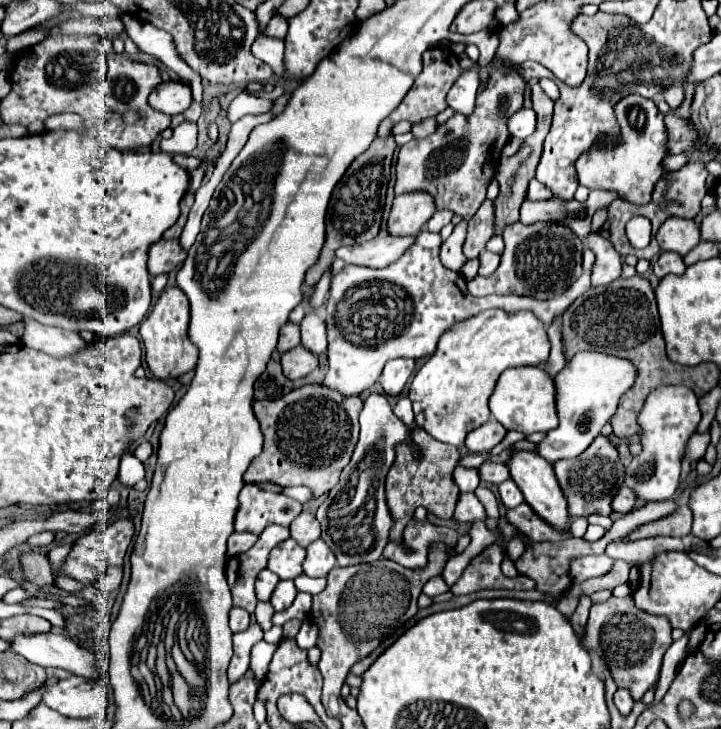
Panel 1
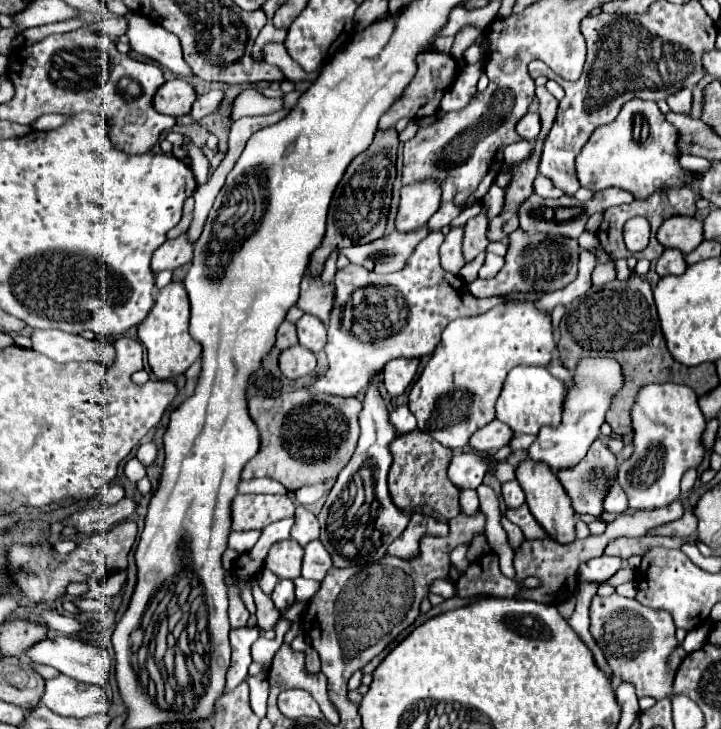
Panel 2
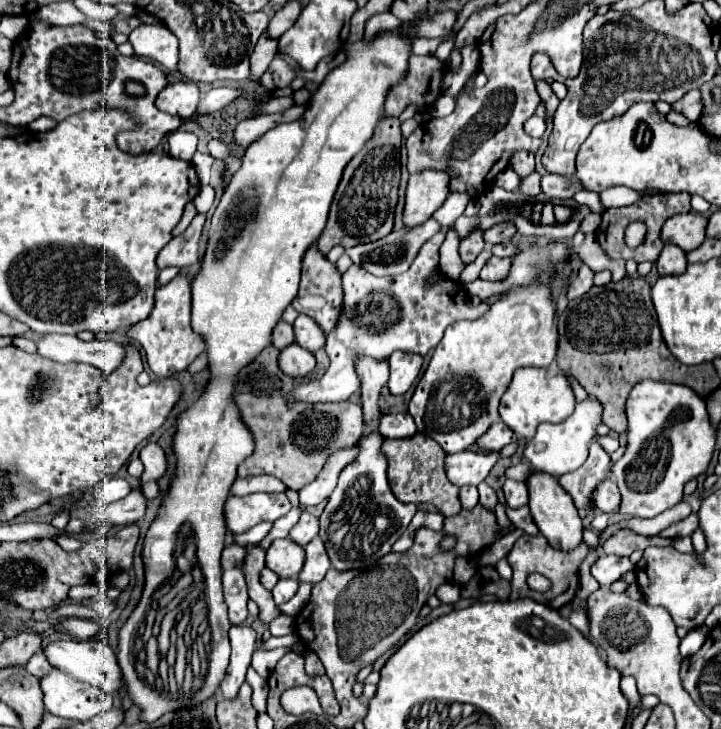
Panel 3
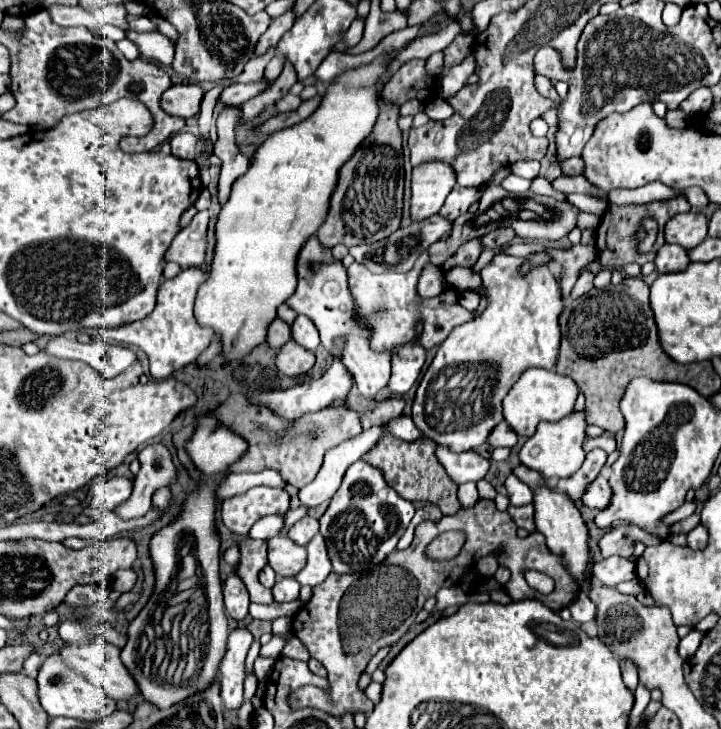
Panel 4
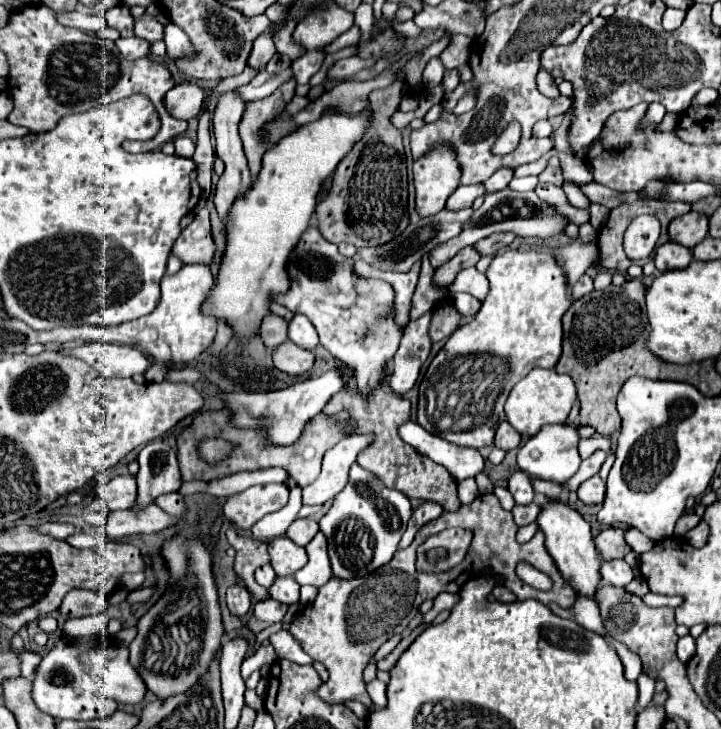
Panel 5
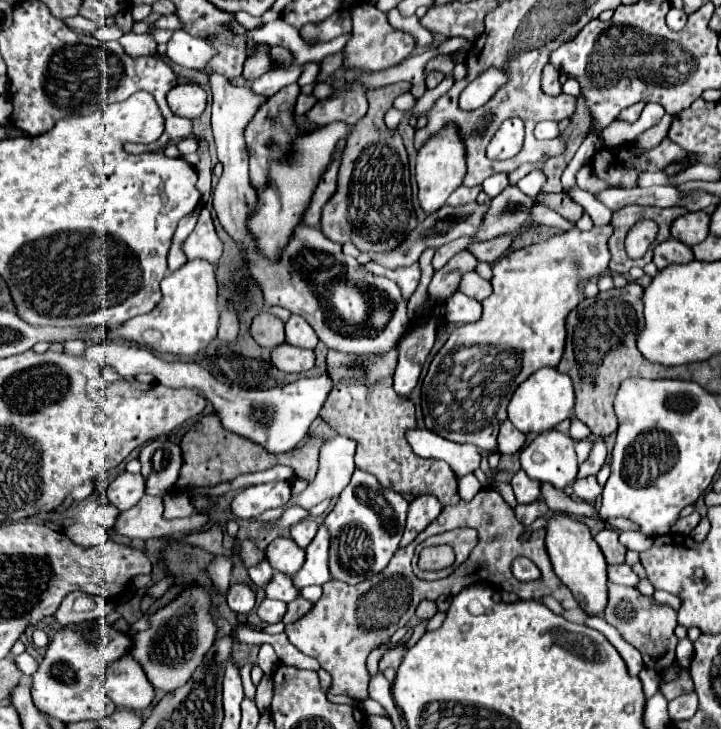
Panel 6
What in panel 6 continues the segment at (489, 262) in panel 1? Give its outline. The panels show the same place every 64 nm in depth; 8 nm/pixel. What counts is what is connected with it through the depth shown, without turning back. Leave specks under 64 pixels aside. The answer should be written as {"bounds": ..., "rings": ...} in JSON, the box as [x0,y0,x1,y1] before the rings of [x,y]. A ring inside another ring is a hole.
{"bounds":[422,226,612,450],"rings":[[[594,226],[590,232],[580,232],[578,228],[570,230],[570,232],[564,232],[560,236],[552,236],[548,238],[546,242],[540,242],[540,244],[532,244],[532,246],[526,246],[526,248],[520,248],[520,250],[514,250],[514,252],[508,252],[504,258],[500,258],[500,262],[494,262],[492,264],[492,288],[494,292],[482,302],[484,306],[484,312],[482,312],[482,318],[478,322],[472,322],[472,324],[460,324],[448,338],[448,342],[440,348],[440,352],[434,356],[430,368],[428,368],[428,374],[424,376],[422,380],[422,414],[424,414],[424,424],[430,432],[434,434],[440,434],[442,438],[448,438],[452,442],[460,442],[460,444],[476,444],[480,450],[496,450],[496,436],[498,436],[498,428],[500,428],[500,422],[506,420],[506,404],[514,392],[514,388],[524,382],[532,372],[536,372],[538,368],[544,368],[544,366],[550,366],[550,368],[556,368],[560,358],[562,358],[562,352],[564,352],[564,340],[566,340],[566,316],[572,308],[578,306],[578,302],[582,300],[580,296],[580,290],[578,290],[578,282],[584,280],[584,278],[594,278],[594,276],[602,276],[602,272],[608,268],[608,262],[610,262],[610,252],[608,252],[608,238],[612,236],[612,226]]]}

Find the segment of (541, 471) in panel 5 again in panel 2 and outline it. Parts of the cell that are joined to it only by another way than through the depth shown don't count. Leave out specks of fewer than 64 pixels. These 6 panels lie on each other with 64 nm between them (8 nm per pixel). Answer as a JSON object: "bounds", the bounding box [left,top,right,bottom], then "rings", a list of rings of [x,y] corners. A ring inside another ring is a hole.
{"bounds":[528,358,624,472],"rings":[[[580,358],[580,364],[574,370],[574,386],[566,390],[562,422],[558,428],[542,428],[538,440],[528,448],[532,460],[546,462],[554,472],[578,464],[590,444],[600,436],[600,426],[606,422],[608,406],[612,404],[614,394],[624,386],[624,370],[616,360],[610,358]]]}

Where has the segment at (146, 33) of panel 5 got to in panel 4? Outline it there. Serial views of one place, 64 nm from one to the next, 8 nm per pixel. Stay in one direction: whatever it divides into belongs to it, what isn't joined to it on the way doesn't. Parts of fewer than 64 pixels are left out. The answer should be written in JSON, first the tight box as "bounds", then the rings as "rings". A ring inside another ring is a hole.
{"bounds":[126,16,156,32],"rings":[[[128,16],[128,28],[126,28],[126,32],[134,32],[134,30],[144,32],[144,30],[154,30],[154,28],[156,28],[156,26],[154,26],[146,16],[140,16],[140,18]]]}

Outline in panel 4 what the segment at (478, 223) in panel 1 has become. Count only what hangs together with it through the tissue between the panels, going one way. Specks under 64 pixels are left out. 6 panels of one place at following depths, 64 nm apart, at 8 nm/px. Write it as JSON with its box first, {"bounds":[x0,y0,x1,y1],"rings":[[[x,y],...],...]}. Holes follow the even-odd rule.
{"bounds":[442,238,482,268],"rings":[[[476,238],[478,242],[468,242],[464,246],[460,246],[460,250],[456,250],[456,254],[452,258],[448,258],[448,262],[442,264],[442,268],[452,268],[452,266],[472,266],[480,252],[482,252],[482,242],[480,238]]]}

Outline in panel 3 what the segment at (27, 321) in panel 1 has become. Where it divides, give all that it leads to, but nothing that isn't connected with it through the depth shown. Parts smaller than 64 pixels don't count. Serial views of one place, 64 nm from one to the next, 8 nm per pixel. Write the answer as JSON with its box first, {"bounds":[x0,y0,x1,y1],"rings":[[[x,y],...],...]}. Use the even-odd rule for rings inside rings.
{"bounds":[38,334,124,374],"rings":[[[44,334],[38,342],[38,352],[56,362],[86,362],[104,370],[104,374],[112,374],[116,366],[120,366],[124,358],[122,344],[114,340],[92,340],[84,342],[78,336],[68,334]]]}

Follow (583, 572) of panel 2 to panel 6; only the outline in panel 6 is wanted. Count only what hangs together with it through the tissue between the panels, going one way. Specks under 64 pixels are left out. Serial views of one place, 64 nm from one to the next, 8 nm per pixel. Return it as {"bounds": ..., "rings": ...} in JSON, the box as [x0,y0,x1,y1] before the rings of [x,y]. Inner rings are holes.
{"bounds":[608,564,640,586],"rings":[[[620,564],[620,566],[608,566],[608,580],[622,586],[636,586],[640,578],[632,572],[628,564]]]}

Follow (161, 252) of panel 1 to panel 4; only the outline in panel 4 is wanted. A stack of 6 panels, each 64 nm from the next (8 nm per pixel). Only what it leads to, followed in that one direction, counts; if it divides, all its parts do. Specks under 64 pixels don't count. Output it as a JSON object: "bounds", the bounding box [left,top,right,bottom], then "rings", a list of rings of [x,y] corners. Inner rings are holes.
{"bounds":[164,212,208,268],"rings":[[[198,212],[192,222],[176,234],[170,248],[164,254],[164,262],[176,262],[182,268],[200,266],[206,252],[206,230],[208,230],[208,212]]]}

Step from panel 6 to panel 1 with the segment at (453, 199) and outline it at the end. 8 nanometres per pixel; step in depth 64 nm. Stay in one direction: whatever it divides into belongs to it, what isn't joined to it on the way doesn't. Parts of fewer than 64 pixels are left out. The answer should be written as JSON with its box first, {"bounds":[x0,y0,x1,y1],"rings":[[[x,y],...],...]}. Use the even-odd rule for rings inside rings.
{"bounds":[426,210,452,232],"rings":[[[442,210],[442,212],[436,212],[430,220],[428,220],[428,224],[426,224],[426,228],[430,230],[430,232],[440,232],[450,220],[452,220],[452,212],[450,210]]]}

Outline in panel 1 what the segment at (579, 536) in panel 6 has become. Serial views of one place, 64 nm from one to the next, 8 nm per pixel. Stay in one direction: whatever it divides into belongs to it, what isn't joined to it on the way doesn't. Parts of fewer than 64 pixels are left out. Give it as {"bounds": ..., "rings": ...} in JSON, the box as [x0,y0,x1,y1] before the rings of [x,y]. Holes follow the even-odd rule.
{"bounds":[506,450,568,528],"rings":[[[516,450],[512,452],[510,460],[506,462],[512,480],[518,484],[518,488],[522,490],[526,502],[532,506],[532,510],[548,520],[548,524],[552,524],[554,528],[568,528],[568,510],[566,510],[566,498],[556,482],[552,464],[544,462],[544,458],[540,458],[540,454],[536,452],[526,452],[526,450]]]}

